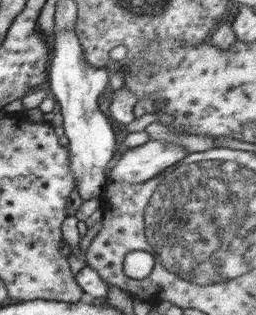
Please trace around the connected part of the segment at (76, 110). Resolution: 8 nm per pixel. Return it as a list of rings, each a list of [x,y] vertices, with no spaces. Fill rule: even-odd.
[[[62,30],[55,34],[55,51],[48,65],[49,86],[59,102],[59,112],[63,116],[63,130],[69,140],[68,155],[71,163],[71,175],[79,196],[83,201],[100,197],[107,184],[105,169],[115,156],[118,145],[111,119],[103,115],[97,104],[97,98],[104,94],[109,84],[109,73],[106,68],[91,66],[83,54],[77,33],[72,30]]]

